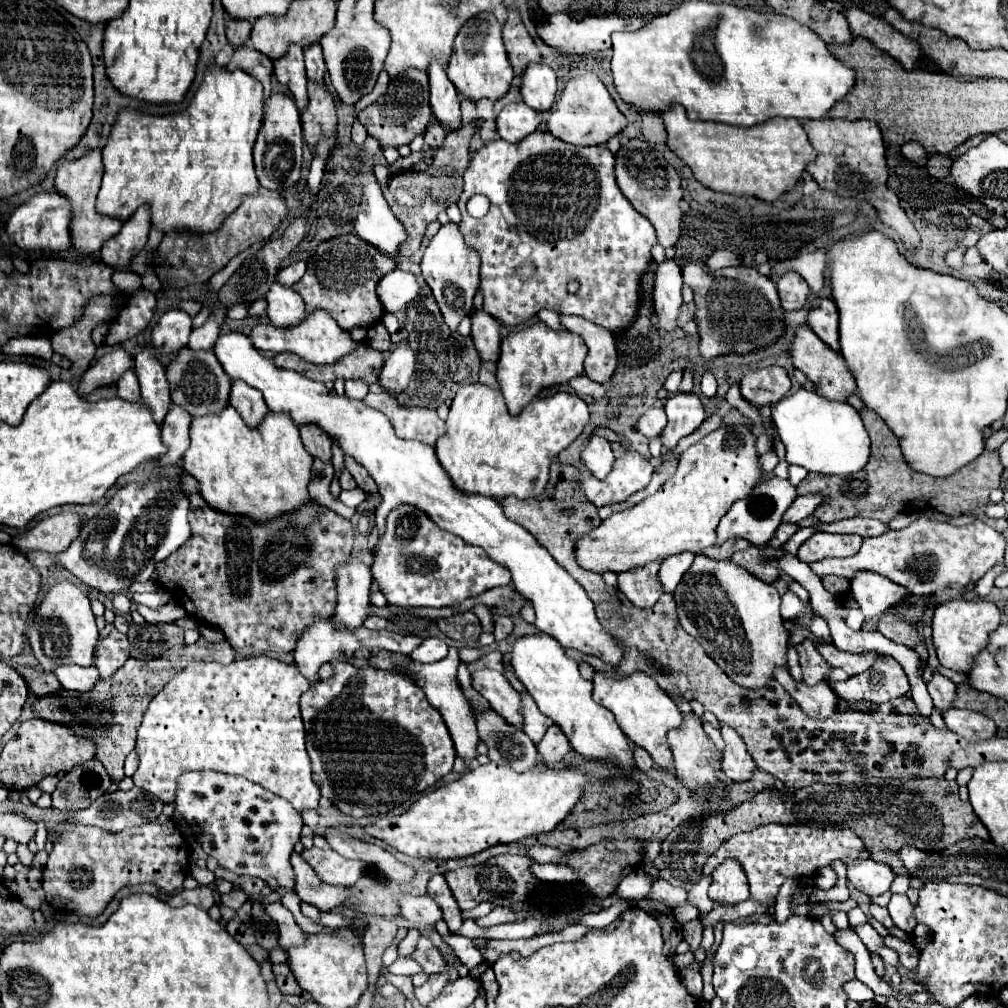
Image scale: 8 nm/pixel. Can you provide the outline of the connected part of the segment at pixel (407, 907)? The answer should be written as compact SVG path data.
M402 894L402 916L412 922L414 926L434 926L438 920L442 920L442 910L440 906L428 898L428 896L412 896L412 894Z

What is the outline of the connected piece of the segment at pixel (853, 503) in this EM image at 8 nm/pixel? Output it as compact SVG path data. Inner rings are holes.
M864 410L862 414L864 426L872 438L872 456L868 464L848 476L824 476L824 474L808 474L800 486L798 494L820 494L824 500L814 510L814 518L820 522L836 522L844 518L876 518L880 522L890 522L900 512L918 512L924 510L926 504L936 508L938 512L954 518L962 514L970 514L972 510L986 506L988 496L994 488L1000 484L1000 474L1004 468L1000 468L998 452L982 452L974 462L966 464L958 472L954 472L948 478L934 478L928 474L914 472L898 446L898 438L892 434L892 430L884 424L882 418L878 418L872 410Z

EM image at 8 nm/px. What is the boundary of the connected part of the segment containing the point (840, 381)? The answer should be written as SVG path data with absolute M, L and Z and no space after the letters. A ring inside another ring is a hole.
M800 326L798 334L794 338L794 346L790 350L792 362L798 370L802 370L810 382L814 382L816 392L832 402L846 402L848 396L852 396L856 392L856 380L852 376L852 372L848 372L848 366L842 358L842 354L834 352L832 348L828 348L808 326Z

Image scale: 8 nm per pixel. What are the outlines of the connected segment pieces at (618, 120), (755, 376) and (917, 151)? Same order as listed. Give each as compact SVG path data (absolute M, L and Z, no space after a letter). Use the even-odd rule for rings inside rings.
M594 72L578 76L566 82L562 96L556 100L554 110L548 114L546 126L548 132L554 134L558 140L574 144L574 146L600 146L606 144L612 136L620 134L626 128L628 120L616 108L614 100L610 98L606 86Z
M768 366L756 372L748 372L740 382L740 392L744 400L752 406L772 406L782 400L790 390L790 378L784 368Z
M906 142L904 146L902 146L902 156L906 158L906 160L910 160L910 162L914 162L916 166L924 166L926 164L926 152L924 152L924 148L920 146L920 144L916 144L916 142Z

